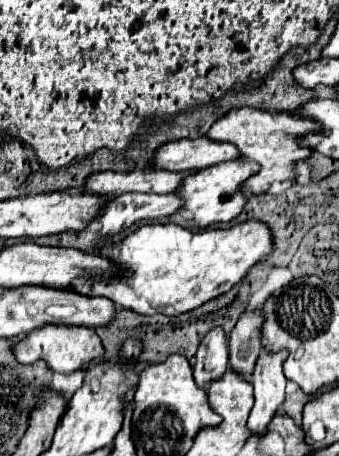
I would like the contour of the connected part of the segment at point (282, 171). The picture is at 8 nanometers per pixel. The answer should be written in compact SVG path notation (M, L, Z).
M243 107L243 109L233 109L223 119L215 121L207 137L213 141L233 143L241 151L241 159L259 163L261 171L245 183L245 189L251 193L267 193L267 189L275 181L295 181L297 177L295 165L299 161L307 161L313 153L307 147L303 147L299 141L301 137L307 137L309 133L315 131L321 131L321 125L317 125L309 117L299 117L297 113L287 113L287 111L273 113L273 111Z

